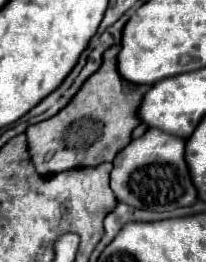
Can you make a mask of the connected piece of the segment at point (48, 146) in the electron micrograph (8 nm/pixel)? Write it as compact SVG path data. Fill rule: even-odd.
M118 46L106 50L102 56L102 66L82 84L74 98L56 116L26 128L30 164L40 176L112 162L114 156L130 142L132 130L140 124L136 118L136 108L140 106L142 96L148 92L148 86L136 86L120 78L116 54Z

